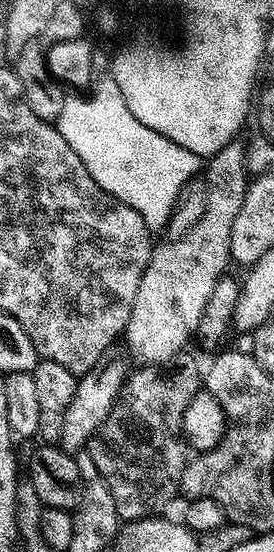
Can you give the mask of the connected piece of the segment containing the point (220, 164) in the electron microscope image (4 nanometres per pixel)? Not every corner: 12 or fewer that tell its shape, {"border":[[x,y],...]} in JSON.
{"border":[[245,141],[204,166],[206,207],[153,247],[124,343],[169,364],[231,263]]}

